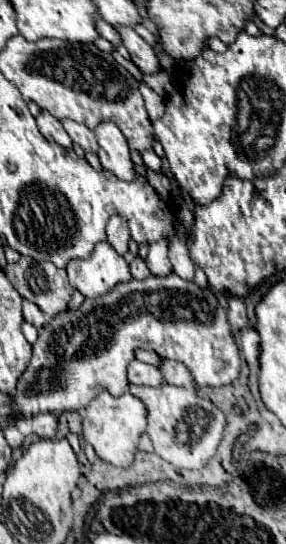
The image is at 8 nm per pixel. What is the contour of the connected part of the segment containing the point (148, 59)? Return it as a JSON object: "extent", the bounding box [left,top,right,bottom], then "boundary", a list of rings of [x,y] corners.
{"extent":[116,26,160,74],"boundary":[[[116,26],[122,44],[132,56],[132,62],[144,72],[144,74],[154,74],[160,70],[160,62],[148,42],[144,42],[132,28],[128,26]]]}

